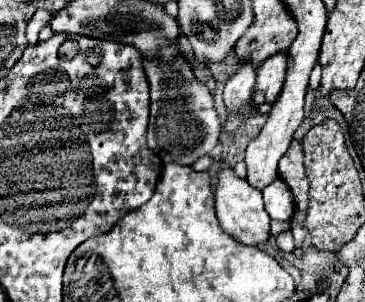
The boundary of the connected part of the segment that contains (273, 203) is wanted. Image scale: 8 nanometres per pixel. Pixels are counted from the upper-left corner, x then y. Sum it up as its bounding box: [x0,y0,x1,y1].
[262,180,294,220]

